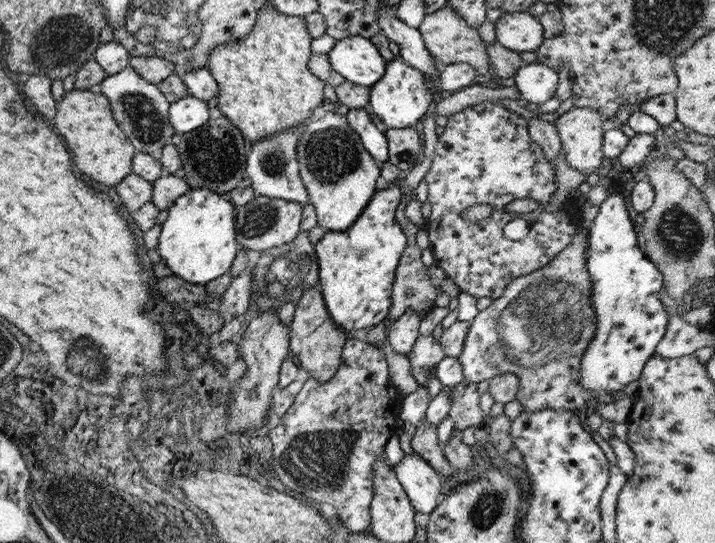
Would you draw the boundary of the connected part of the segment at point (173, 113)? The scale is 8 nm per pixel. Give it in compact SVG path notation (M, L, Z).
M188 94L170 103L167 120L175 135L185 134L205 125L208 119L207 109L205 101Z

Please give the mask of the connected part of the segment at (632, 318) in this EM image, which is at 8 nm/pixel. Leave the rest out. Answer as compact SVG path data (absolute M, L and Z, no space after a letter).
M622 193L608 194L605 200L599 205L598 213L592 220L588 227L588 241L587 252L584 252L584 269L588 272L591 279L591 302L592 310L596 316L596 329L595 334L592 336L591 342L587 345L585 352L580 357L580 383L582 387L589 391L596 400L603 402L609 397L613 397L613 393L617 390L621 390L628 382L638 380L641 374L644 364L647 359L653 354L655 345L659 342L659 339L663 336L666 329L668 312L664 308L664 302L660 300L660 290L664 288L664 279L662 278L661 271L653 264L647 256L645 256L641 246L640 239L638 237L638 229L627 213L625 207L625 198Z

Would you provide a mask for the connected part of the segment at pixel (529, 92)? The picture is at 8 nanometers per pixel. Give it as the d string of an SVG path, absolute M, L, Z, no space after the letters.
M524 64L513 76L514 86L517 88L524 105L535 108L545 100L554 96L557 88L558 72L545 64Z

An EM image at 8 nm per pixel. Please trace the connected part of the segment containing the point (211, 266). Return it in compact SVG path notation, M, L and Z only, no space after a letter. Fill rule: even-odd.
M188 188L176 198L167 209L167 216L161 224L161 231L156 244L161 261L169 268L171 275L178 276L191 284L205 284L230 270L230 264L237 254L235 238L234 206L225 196L206 188Z

